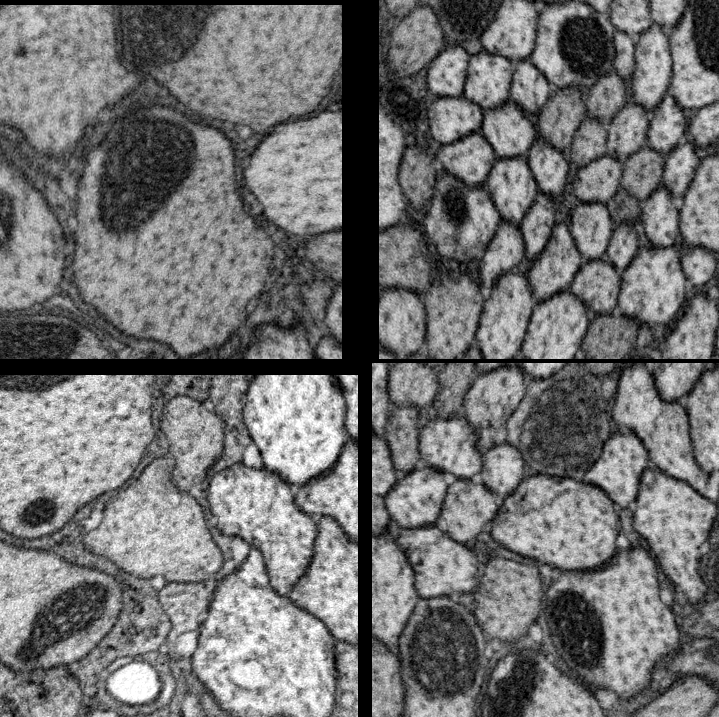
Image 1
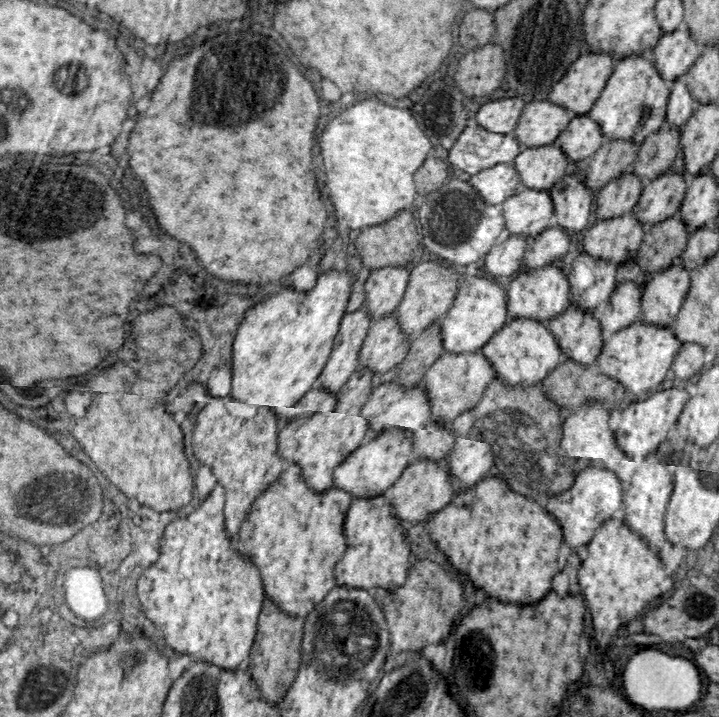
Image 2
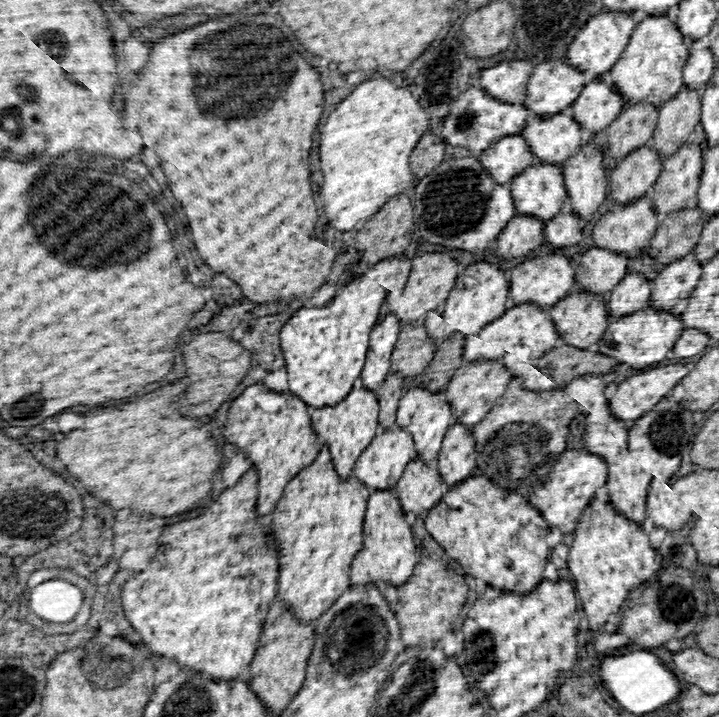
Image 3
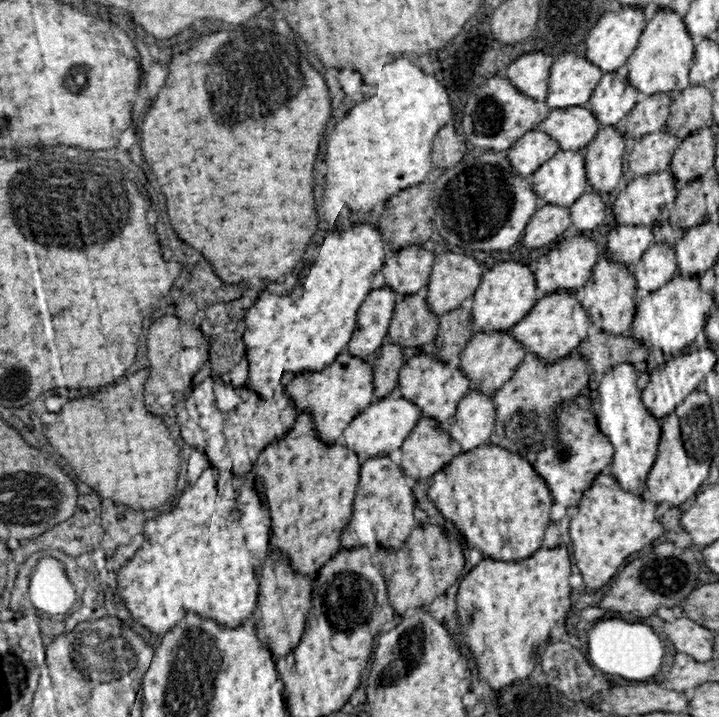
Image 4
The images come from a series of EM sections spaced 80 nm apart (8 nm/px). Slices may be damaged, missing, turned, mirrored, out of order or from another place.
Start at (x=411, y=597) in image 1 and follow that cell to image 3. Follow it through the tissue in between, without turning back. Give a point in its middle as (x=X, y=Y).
(x=323, y=526)

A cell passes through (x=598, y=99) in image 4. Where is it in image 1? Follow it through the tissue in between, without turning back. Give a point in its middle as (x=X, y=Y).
(x=531, y=87)

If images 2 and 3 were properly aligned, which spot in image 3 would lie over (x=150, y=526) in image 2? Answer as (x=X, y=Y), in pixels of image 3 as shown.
(x=141, y=538)

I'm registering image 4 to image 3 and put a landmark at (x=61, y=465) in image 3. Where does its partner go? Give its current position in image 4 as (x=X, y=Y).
(x=50, y=453)

